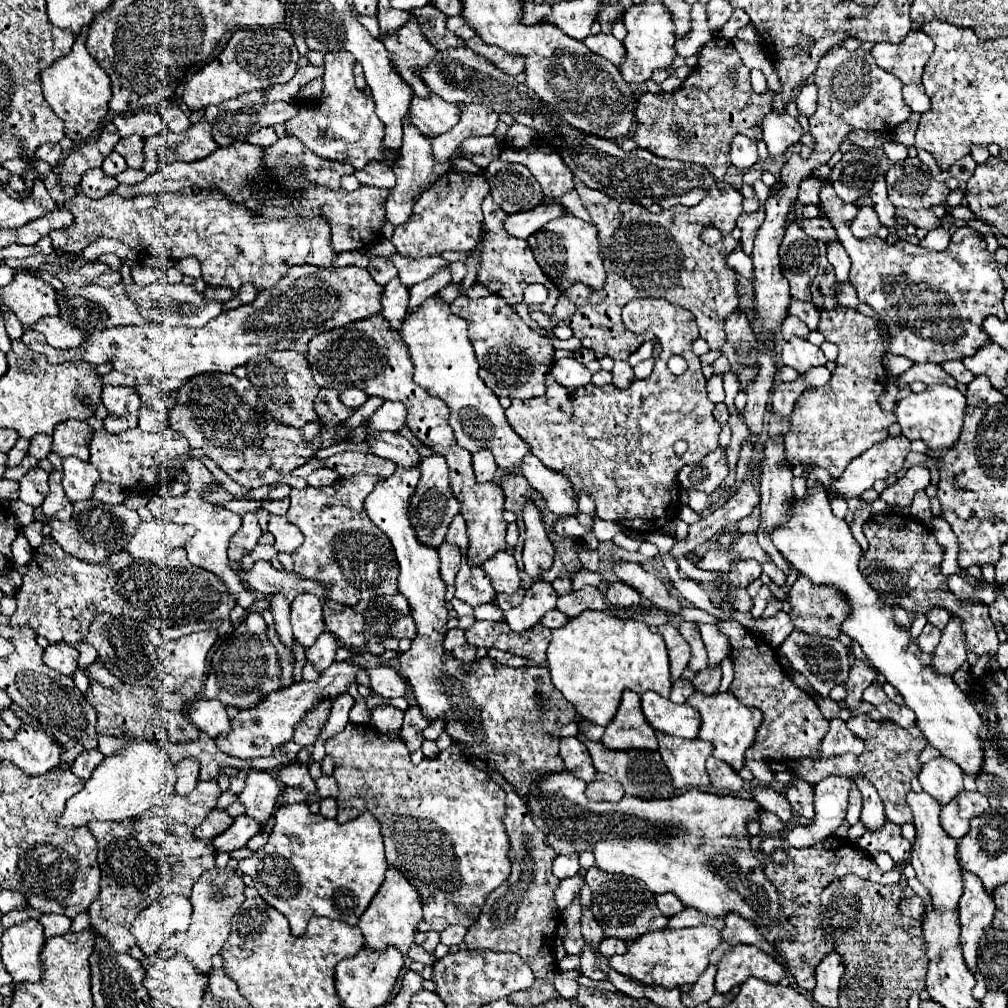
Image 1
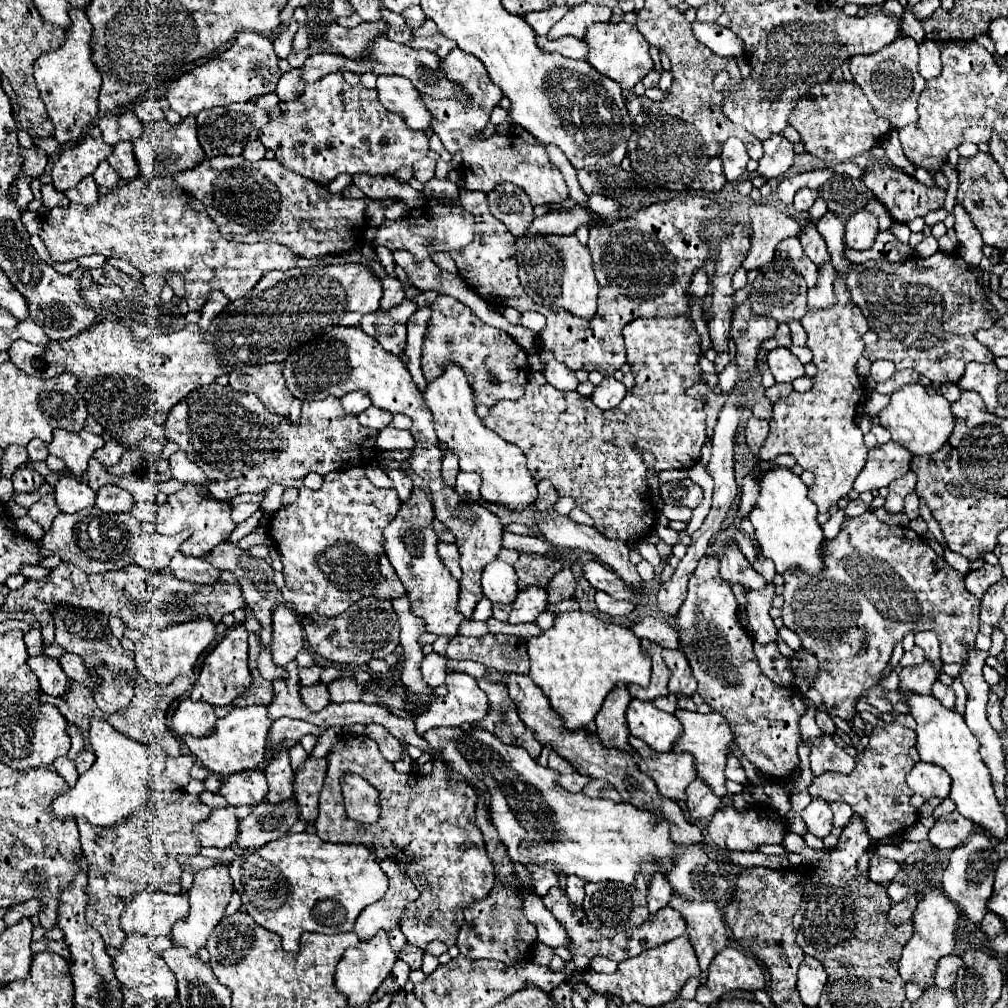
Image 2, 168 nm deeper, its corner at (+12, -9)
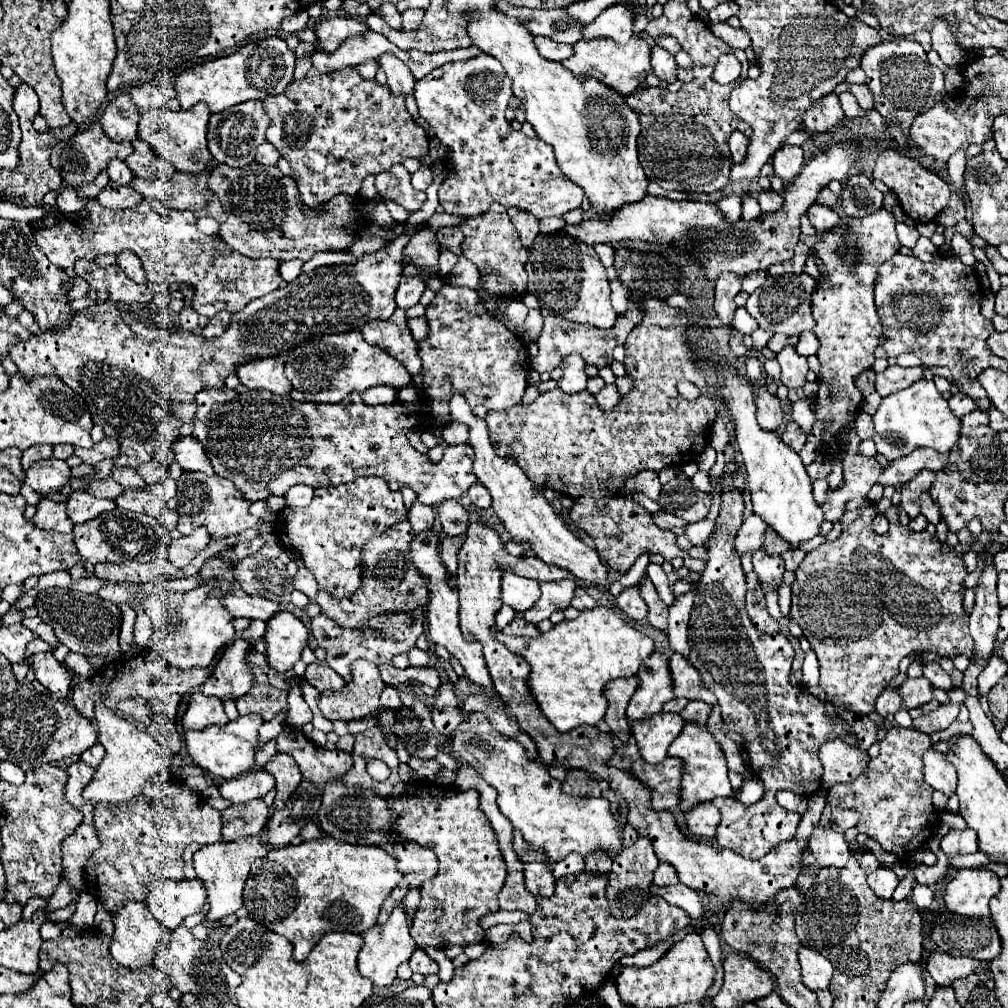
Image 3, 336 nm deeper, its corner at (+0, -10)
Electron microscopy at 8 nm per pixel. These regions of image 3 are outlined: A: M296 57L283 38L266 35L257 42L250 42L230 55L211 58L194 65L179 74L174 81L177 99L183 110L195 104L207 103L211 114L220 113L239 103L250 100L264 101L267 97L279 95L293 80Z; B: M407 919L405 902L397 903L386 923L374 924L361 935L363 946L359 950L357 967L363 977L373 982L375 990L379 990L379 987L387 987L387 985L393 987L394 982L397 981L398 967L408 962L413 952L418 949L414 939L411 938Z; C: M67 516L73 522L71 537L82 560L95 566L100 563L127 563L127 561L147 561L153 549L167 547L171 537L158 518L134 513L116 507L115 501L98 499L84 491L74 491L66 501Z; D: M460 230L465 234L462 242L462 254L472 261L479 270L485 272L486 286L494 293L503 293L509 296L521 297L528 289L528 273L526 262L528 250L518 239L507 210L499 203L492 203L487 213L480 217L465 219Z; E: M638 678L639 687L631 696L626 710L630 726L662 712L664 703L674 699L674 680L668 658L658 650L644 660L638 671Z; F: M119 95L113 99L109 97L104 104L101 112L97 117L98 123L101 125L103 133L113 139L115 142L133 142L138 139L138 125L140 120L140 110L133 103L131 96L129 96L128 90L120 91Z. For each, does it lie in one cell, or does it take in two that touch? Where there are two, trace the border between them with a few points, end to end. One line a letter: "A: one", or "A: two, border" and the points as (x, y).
A: one
B: one
C: two, border (116, 507), (90, 520), (74, 525)
D: one
E: one
F: one

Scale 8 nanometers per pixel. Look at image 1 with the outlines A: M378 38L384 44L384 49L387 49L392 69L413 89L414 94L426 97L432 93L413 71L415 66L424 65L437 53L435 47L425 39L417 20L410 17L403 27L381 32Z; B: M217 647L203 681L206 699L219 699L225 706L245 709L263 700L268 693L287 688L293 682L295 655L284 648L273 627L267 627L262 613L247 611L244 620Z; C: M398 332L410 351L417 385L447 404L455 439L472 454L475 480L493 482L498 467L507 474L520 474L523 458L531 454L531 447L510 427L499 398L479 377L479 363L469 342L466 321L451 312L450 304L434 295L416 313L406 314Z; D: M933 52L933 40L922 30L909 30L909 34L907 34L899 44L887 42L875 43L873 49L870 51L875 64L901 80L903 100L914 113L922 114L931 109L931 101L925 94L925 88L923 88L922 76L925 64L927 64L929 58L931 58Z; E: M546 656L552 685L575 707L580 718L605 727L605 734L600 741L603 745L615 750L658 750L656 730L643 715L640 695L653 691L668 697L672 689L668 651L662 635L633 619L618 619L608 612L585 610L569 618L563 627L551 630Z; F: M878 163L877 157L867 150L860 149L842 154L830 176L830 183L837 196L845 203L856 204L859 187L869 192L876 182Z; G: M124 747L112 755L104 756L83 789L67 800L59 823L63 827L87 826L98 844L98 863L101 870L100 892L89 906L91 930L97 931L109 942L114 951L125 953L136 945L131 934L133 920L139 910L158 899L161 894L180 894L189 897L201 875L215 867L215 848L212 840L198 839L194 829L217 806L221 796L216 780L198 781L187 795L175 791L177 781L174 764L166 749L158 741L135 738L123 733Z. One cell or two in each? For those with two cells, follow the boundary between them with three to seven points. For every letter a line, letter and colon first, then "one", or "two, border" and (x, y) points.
A: one
B: two, border (267, 627), (265, 630), (266, 637), (274, 647), (278, 660), (281, 688)
C: two, border (472, 454), (481, 448), (487, 448), (491, 452), (497, 467)
D: one
E: two, border (639, 696), (632, 690), (626, 689), (619, 697), (616, 713), (605, 727)
F: one
G: two, border (173, 795), (165, 802), (151, 806), (130, 819), (96, 819), (86, 825)

